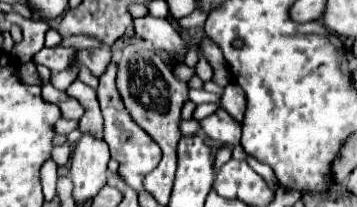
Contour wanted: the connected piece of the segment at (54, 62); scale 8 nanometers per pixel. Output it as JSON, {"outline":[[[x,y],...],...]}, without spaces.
{"outline":[[[54,48],[54,50],[40,50],[38,54],[34,54],[32,62],[36,66],[46,66],[50,72],[62,72],[68,66],[68,56],[76,54],[76,50],[72,48]]]}

